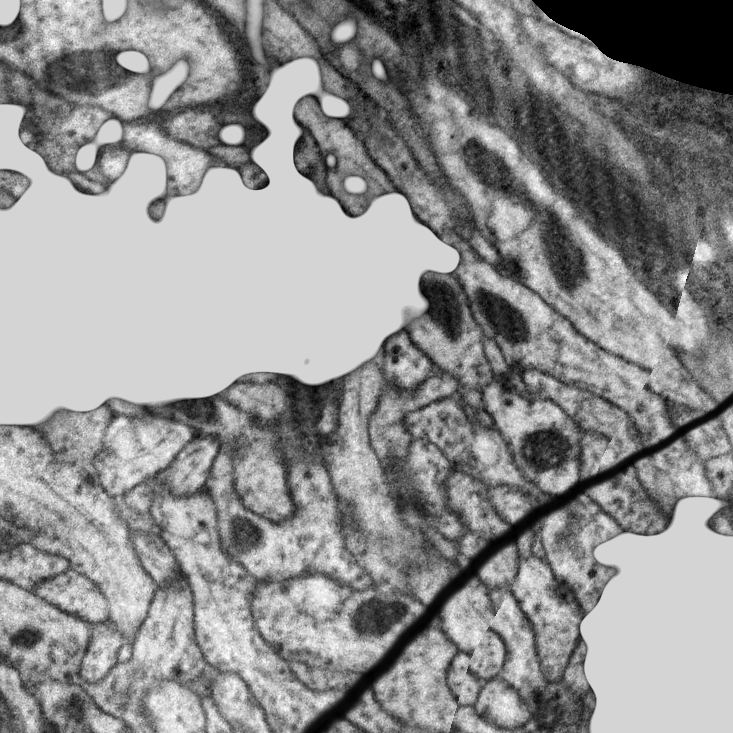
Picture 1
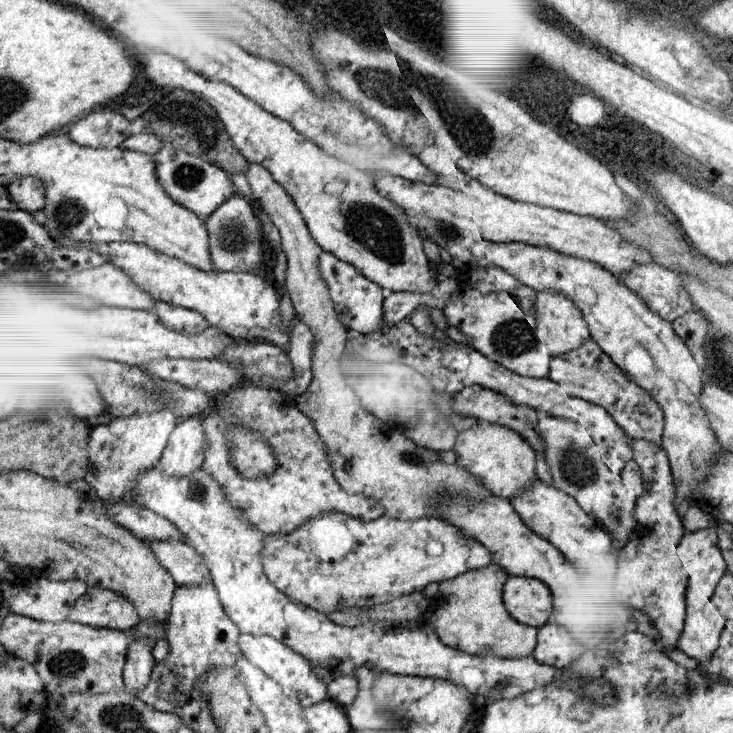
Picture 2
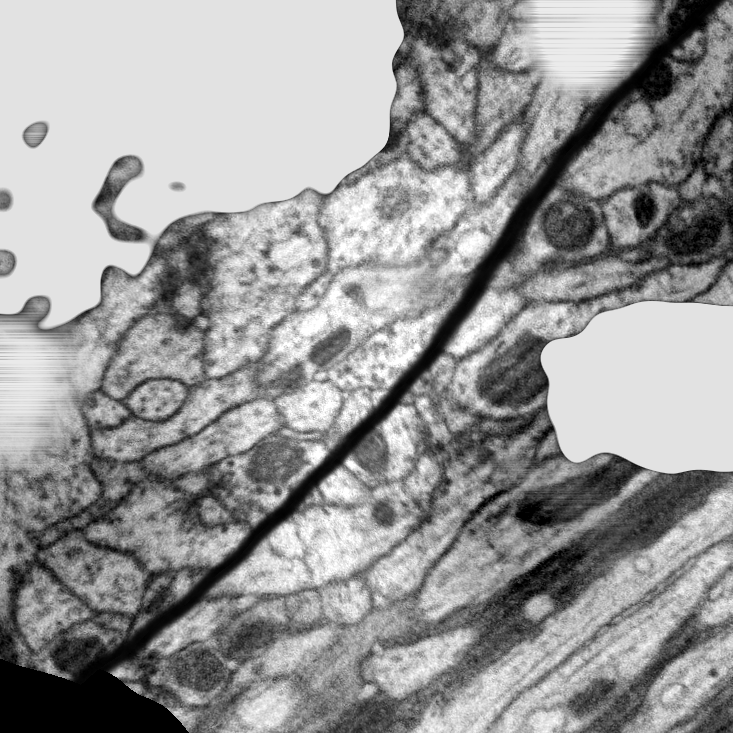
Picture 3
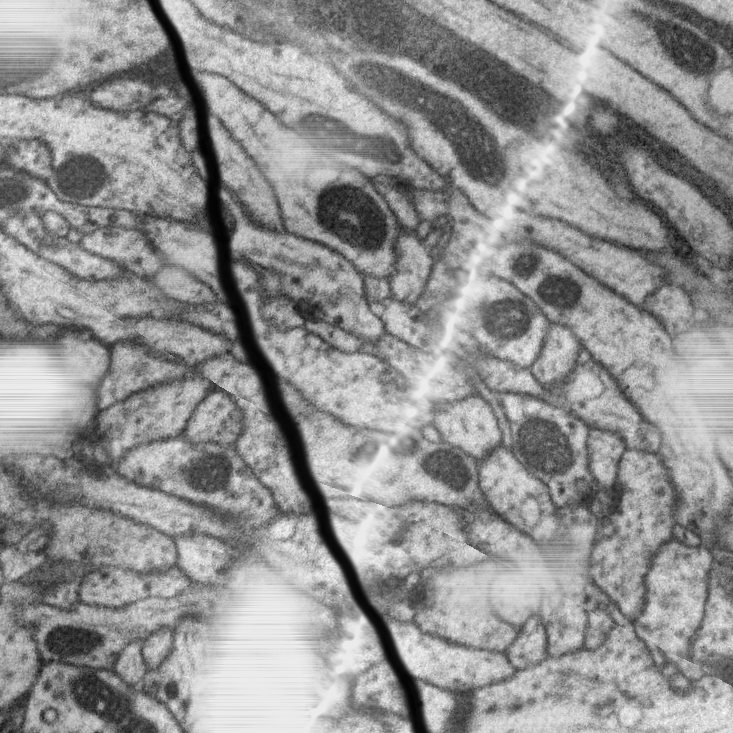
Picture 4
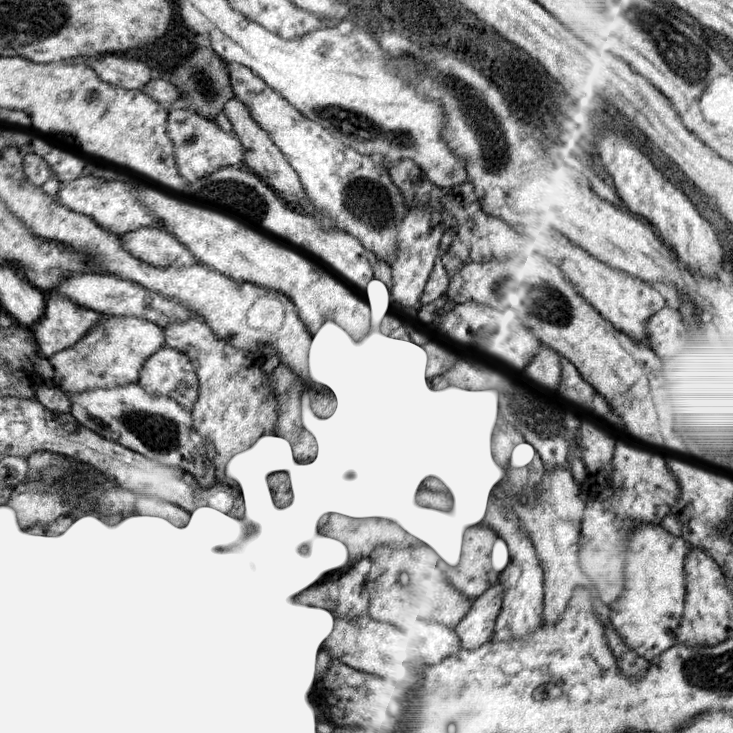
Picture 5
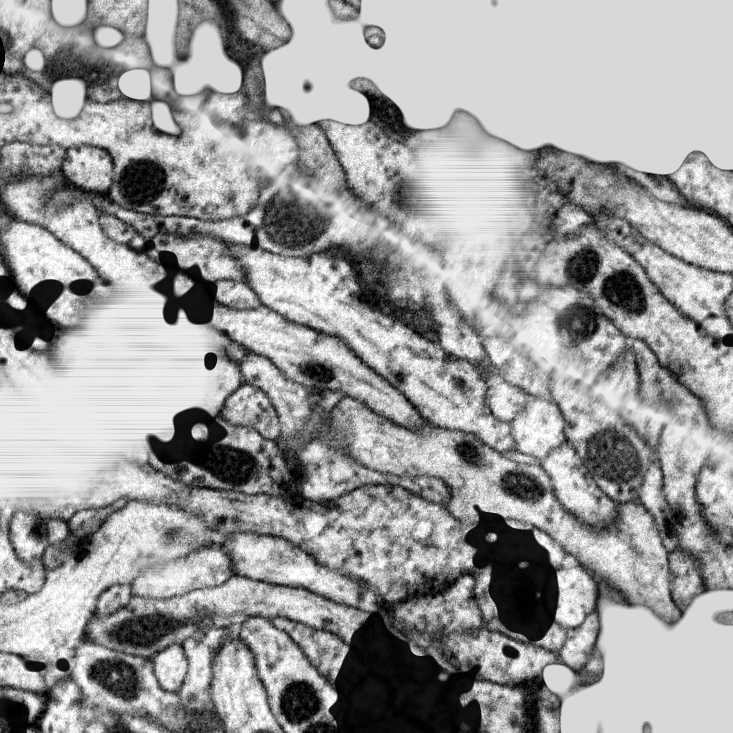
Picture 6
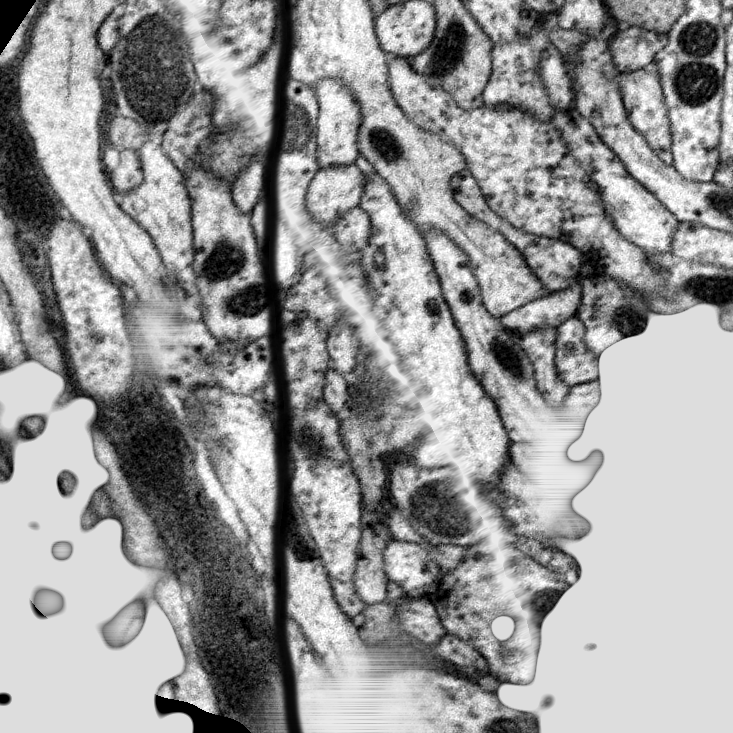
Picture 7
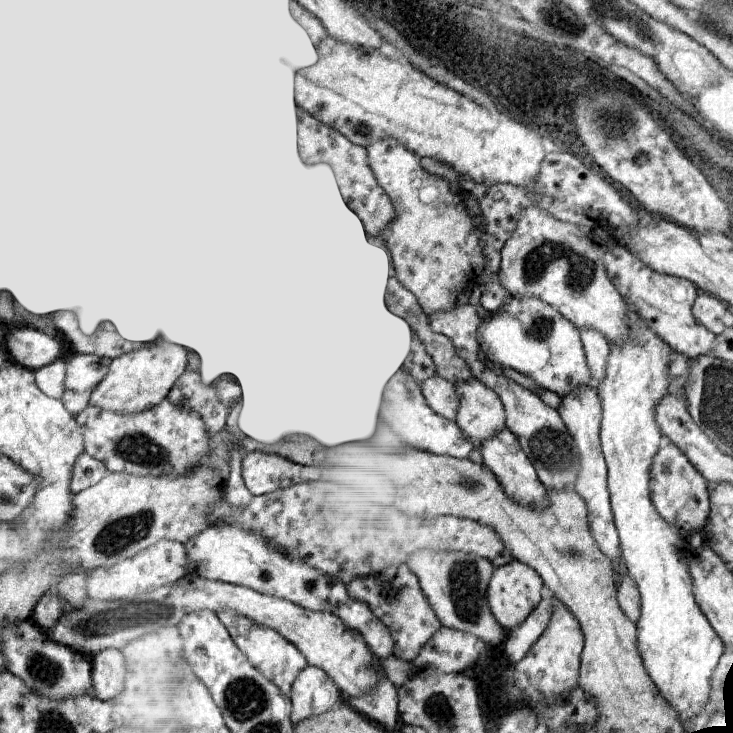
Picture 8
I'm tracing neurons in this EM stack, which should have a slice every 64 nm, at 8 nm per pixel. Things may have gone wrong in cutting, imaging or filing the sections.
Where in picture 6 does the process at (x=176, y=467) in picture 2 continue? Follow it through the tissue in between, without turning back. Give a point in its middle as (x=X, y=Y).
(x=248, y=407)

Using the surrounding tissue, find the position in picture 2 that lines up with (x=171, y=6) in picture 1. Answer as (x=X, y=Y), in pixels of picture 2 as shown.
(x=37, y=21)

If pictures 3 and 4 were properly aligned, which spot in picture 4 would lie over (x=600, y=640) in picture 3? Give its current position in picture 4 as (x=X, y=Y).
(x=628, y=58)

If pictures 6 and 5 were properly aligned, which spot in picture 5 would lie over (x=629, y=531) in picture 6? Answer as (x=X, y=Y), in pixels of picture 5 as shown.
(x=546, y=487)

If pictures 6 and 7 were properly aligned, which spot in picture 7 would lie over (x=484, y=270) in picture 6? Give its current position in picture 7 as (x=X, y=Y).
(x=291, y=347)

